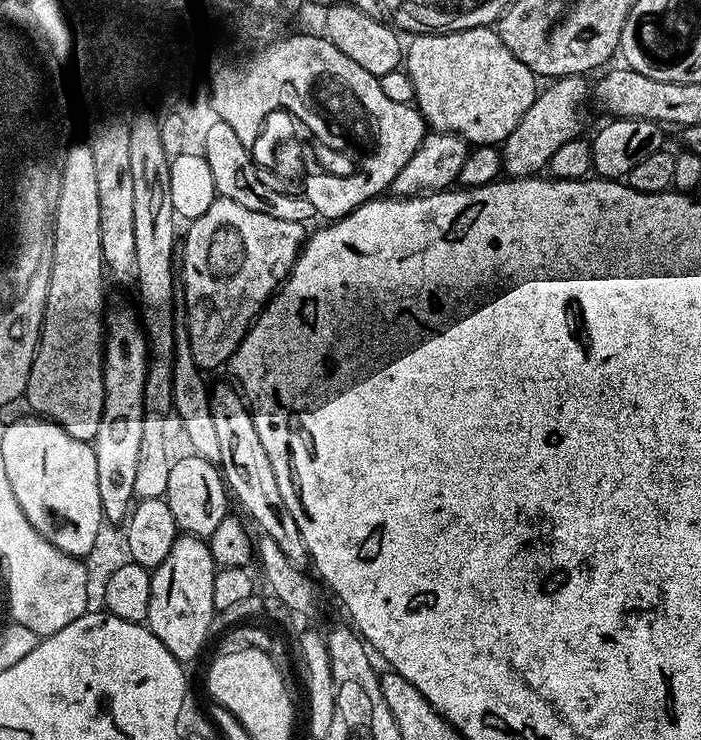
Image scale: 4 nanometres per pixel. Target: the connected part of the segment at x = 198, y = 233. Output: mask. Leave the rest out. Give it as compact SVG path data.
M221 195L210 203L206 214L191 221L187 227L188 233L182 236L182 308L188 311L186 321L190 352L201 370L220 368L231 361L265 304L276 295L277 288L291 274L294 262L304 247L306 228L298 222L273 218L271 214L258 214L258 210L249 210Z

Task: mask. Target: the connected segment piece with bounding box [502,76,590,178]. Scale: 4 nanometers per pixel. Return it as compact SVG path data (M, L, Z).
M561 76L553 79L548 89L537 95L535 102L522 114L522 122L504 139L502 145L503 171L509 177L535 176L548 167L550 158L562 147L562 142L570 142L581 135L584 119L588 116L590 104L590 84L584 76Z

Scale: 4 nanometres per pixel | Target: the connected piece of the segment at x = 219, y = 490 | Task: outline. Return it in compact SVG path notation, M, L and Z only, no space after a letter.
M187 454L181 460L180 457L173 459L162 499L170 506L170 514L174 514L177 529L189 536L212 536L220 523L230 515L230 493L221 476L221 469L193 454Z

